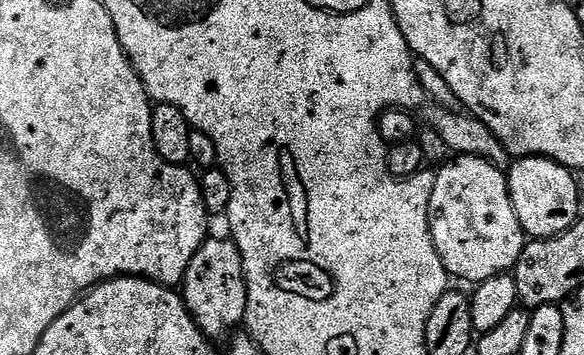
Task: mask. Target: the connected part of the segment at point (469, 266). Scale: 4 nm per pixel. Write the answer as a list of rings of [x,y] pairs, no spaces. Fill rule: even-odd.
[[[457,155],[452,159],[454,161],[449,161],[442,169],[436,170],[435,191],[431,191],[429,226],[435,251],[439,251],[439,259],[446,273],[456,280],[458,277],[461,281],[480,283],[493,276],[508,274],[527,243],[527,234],[522,229],[515,215],[515,207],[511,203],[509,178],[481,155]]]

